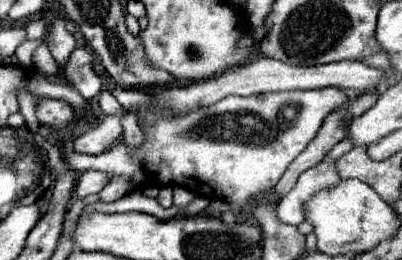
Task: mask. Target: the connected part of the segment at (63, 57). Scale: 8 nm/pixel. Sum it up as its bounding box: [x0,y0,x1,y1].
[47,19,77,69]

